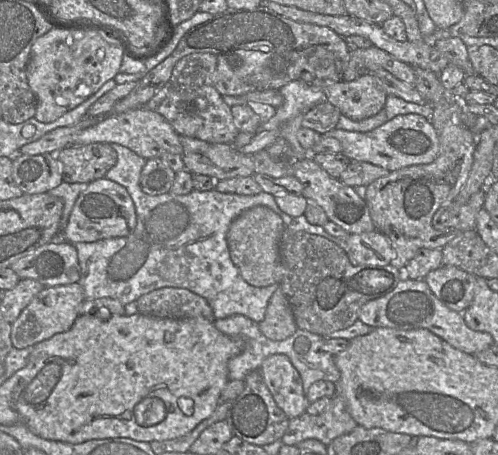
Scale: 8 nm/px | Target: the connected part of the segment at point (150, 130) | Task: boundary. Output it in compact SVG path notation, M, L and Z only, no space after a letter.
M146 107L129 110L120 114L107 114L96 124L82 130L71 146L92 143L109 143L125 146L144 159L161 158L166 154L182 156L180 135L160 114Z

